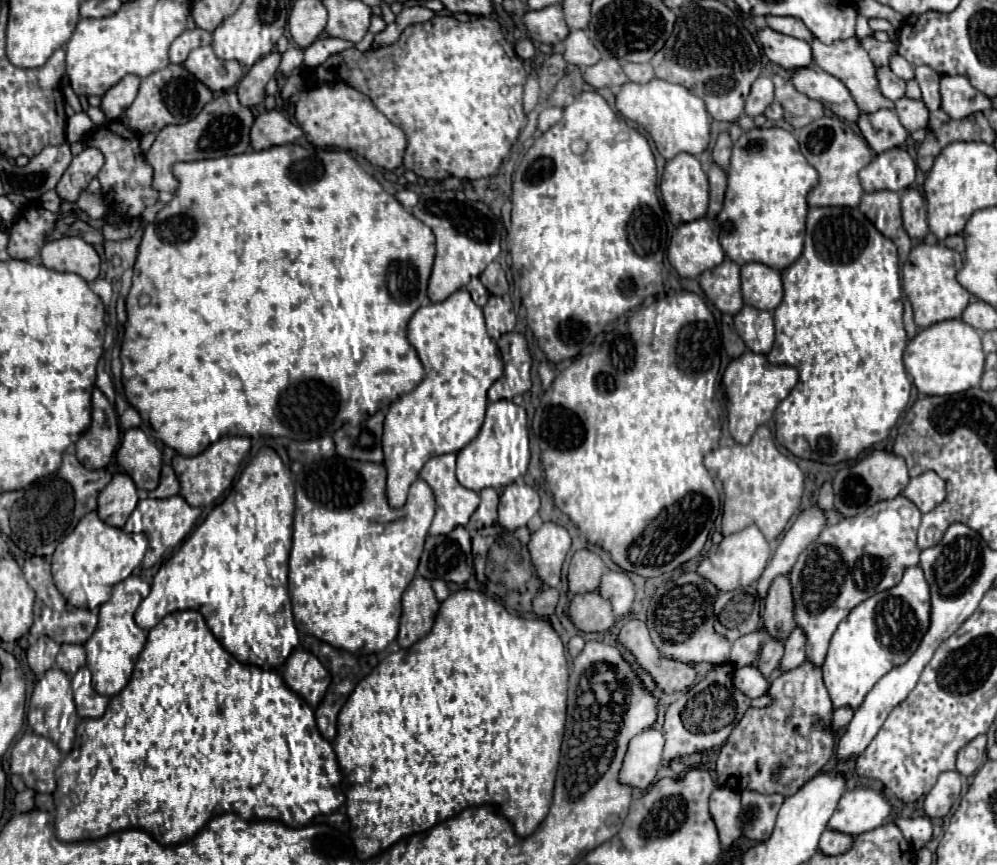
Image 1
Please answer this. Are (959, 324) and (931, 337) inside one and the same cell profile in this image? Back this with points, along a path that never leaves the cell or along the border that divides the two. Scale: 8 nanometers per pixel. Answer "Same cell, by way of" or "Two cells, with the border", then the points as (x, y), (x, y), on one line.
Same cell, by way of (945, 328)

